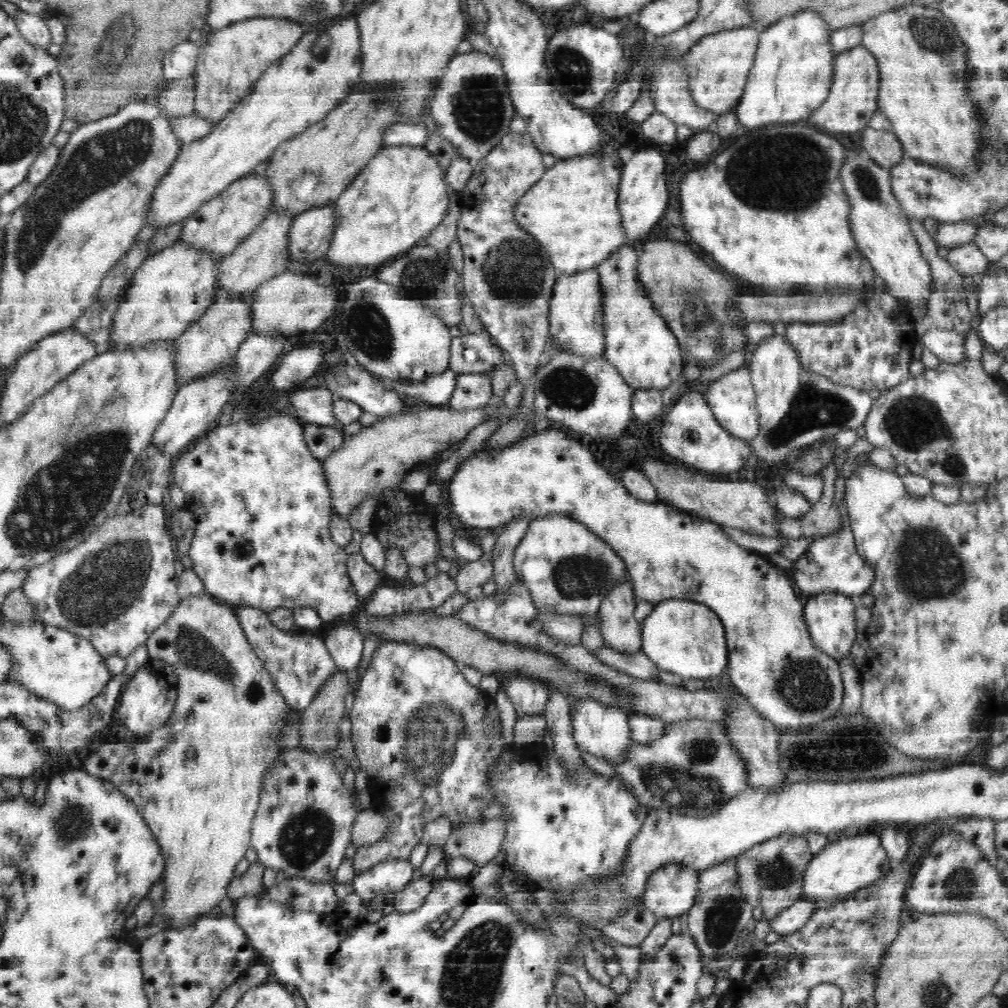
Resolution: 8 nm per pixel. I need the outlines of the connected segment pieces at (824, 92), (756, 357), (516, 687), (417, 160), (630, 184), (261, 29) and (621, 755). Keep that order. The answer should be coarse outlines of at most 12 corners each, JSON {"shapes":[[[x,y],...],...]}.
{"shapes":[[[810,10],[761,32],[735,110],[756,130],[827,100],[828,23]],[[784,335],[747,353],[760,421],[748,444],[776,466],[858,430],[868,392],[804,371]],[[512,675],[501,687],[518,718],[544,716],[549,689]],[[423,146],[382,148],[333,209],[326,261],[408,253],[450,206]],[[635,152],[620,178],[628,240],[658,224],[668,204],[662,152]],[[231,23],[199,45],[194,115],[216,125],[304,34]],[[571,704],[580,750],[613,766],[631,752],[626,711]]]}

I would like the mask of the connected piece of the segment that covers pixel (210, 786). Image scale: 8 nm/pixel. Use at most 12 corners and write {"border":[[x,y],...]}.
{"border":[[232,607],[148,637],[167,724],[81,756],[154,833],[166,929],[227,899],[292,708]]}

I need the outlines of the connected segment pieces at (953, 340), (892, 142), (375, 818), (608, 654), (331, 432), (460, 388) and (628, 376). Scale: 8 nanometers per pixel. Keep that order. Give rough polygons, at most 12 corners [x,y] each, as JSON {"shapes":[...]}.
{"shapes":[[[942,327],[921,338],[940,361],[966,359],[968,334]],[[861,132],[862,150],[883,168],[904,158],[893,132]],[[372,808],[360,810],[350,842],[366,846],[382,840],[388,819]],[[604,646],[592,654],[634,678],[656,681],[659,668],[642,651],[626,655]],[[304,425],[312,455],[326,460],[345,437],[336,427]],[[486,374],[457,376],[446,406],[466,410],[495,401]],[[638,250],[595,268],[604,356],[662,390],[686,354],[637,282]]]}

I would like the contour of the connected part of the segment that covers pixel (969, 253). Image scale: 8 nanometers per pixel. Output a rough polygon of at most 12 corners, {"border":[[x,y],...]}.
{"border":[[974,244],[948,249],[947,261],[960,276],[979,280],[988,259]]}

